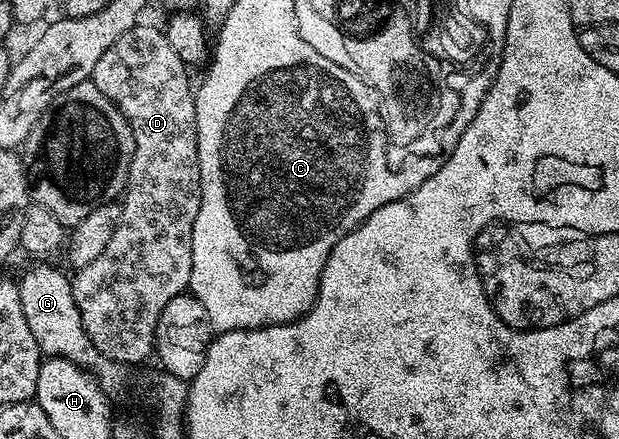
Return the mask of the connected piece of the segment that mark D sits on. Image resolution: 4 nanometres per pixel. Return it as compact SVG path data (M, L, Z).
M139 22L134 25L132 30L120 34L120 38L116 38L116 42L112 42L112 46L108 46L108 50L104 50L104 54L100 57L100 62L96 62L96 70L92 77L97 90L104 94L104 98L108 98L115 104L120 110L120 114L124 114L128 126L132 126L134 153L132 154L132 166L128 170L126 191L120 200L122 205L120 222L112 234L112 239L108 242L108 246L104 246L104 251L100 254L100 258L96 258L96 262L88 262L88 266L77 269L73 273L72 283L76 306L80 310L80 318L84 322L84 330L88 334L88 338L92 338L92 346L96 346L96 350L100 350L100 354L104 354L104 358L115 360L117 364L123 366L138 364L141 360L148 359L149 356L151 358L152 353L155 351L157 323L160 319L160 314L164 311L164 306L168 305L172 298L185 293L189 289L190 279L192 278L192 226L196 222L196 214L200 214L202 183L200 182L200 162L198 161L196 106L194 105L195 89L192 84L190 88L190 76L186 72L189 72L188 65L169 46L165 31L161 27L149 28L145 22Z

